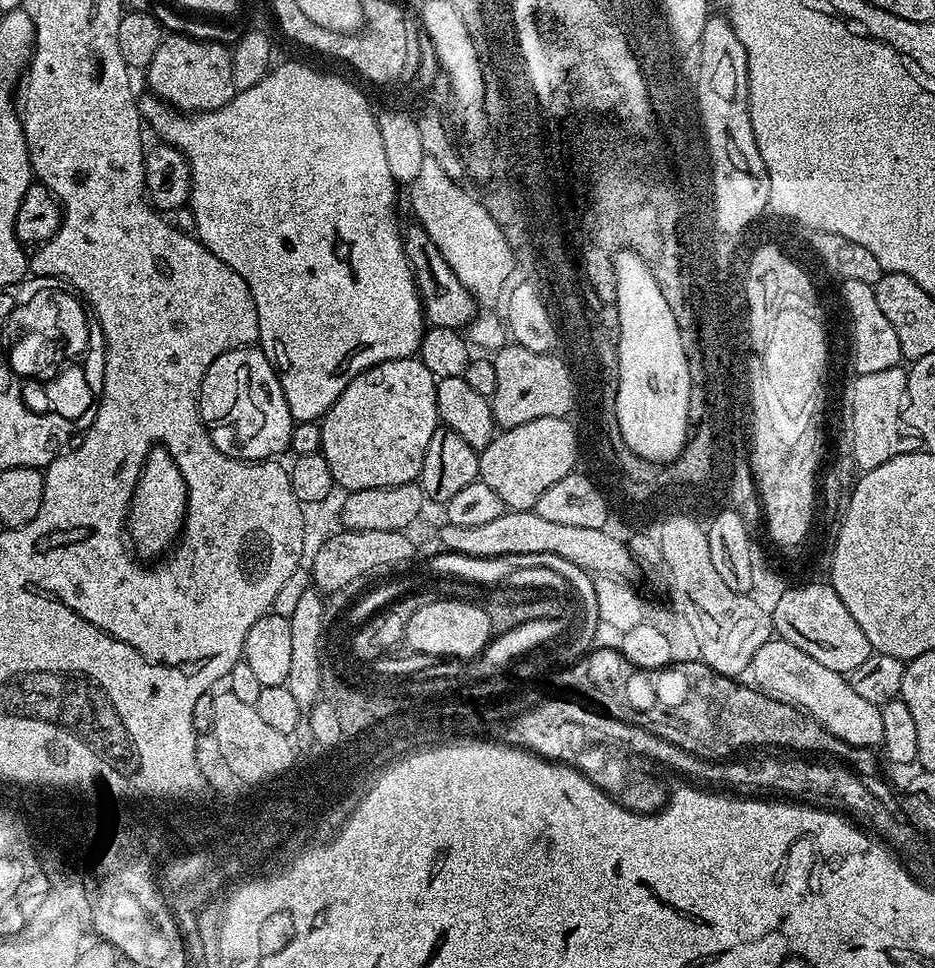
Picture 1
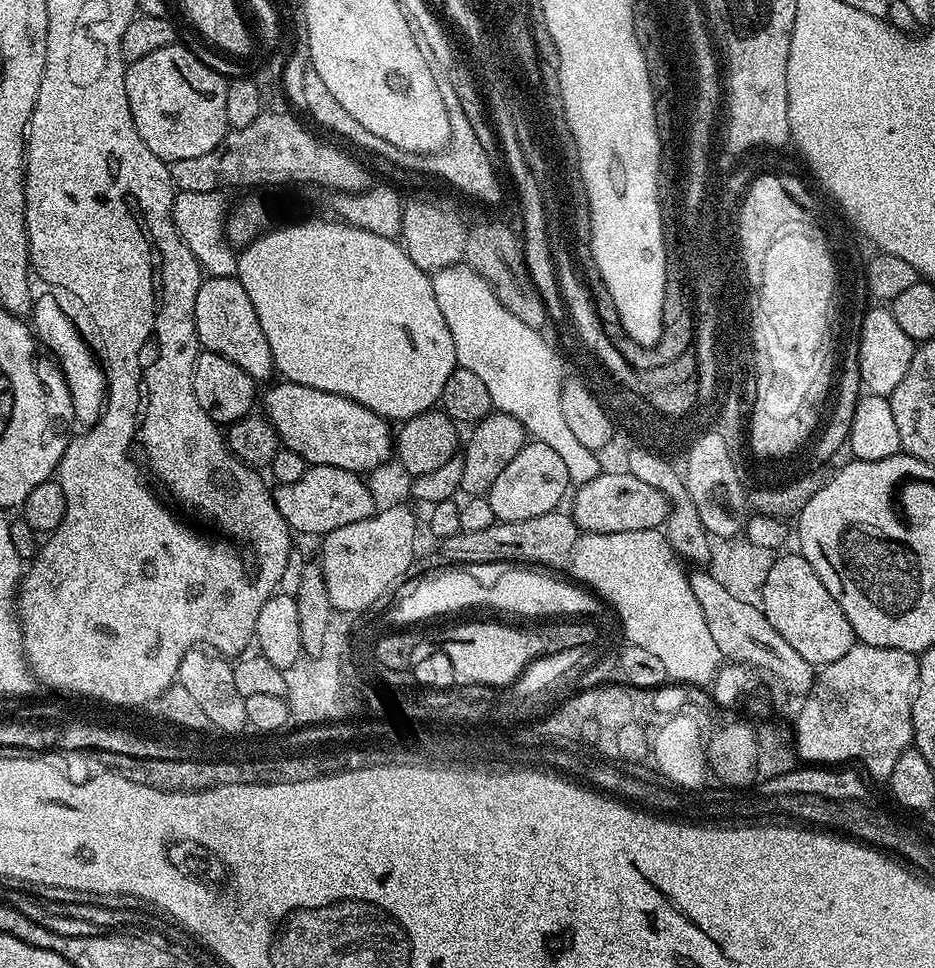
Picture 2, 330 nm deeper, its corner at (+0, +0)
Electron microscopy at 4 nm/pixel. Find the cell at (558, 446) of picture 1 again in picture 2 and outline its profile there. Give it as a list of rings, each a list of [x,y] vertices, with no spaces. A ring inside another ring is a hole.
[[[529,442],[513,460],[506,465],[506,470],[498,474],[494,486],[486,493],[490,507],[494,510],[497,521],[522,522],[526,518],[538,518],[538,514],[555,512],[570,492],[570,481],[566,474],[566,462],[558,458],[558,453],[550,446],[539,442]]]

